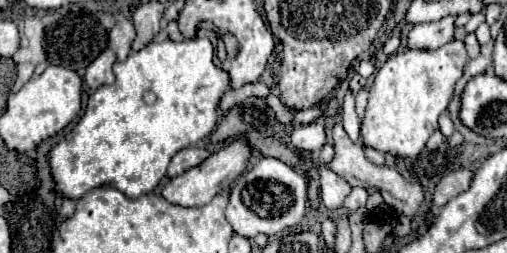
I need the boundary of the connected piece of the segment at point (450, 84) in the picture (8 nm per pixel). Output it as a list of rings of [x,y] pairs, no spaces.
[[[452,40],[438,50],[420,52],[404,50],[392,54],[376,72],[370,96],[360,124],[360,140],[364,146],[398,158],[416,158],[432,132],[438,130],[438,116],[446,112],[456,80],[466,64],[466,48],[462,40]]]

